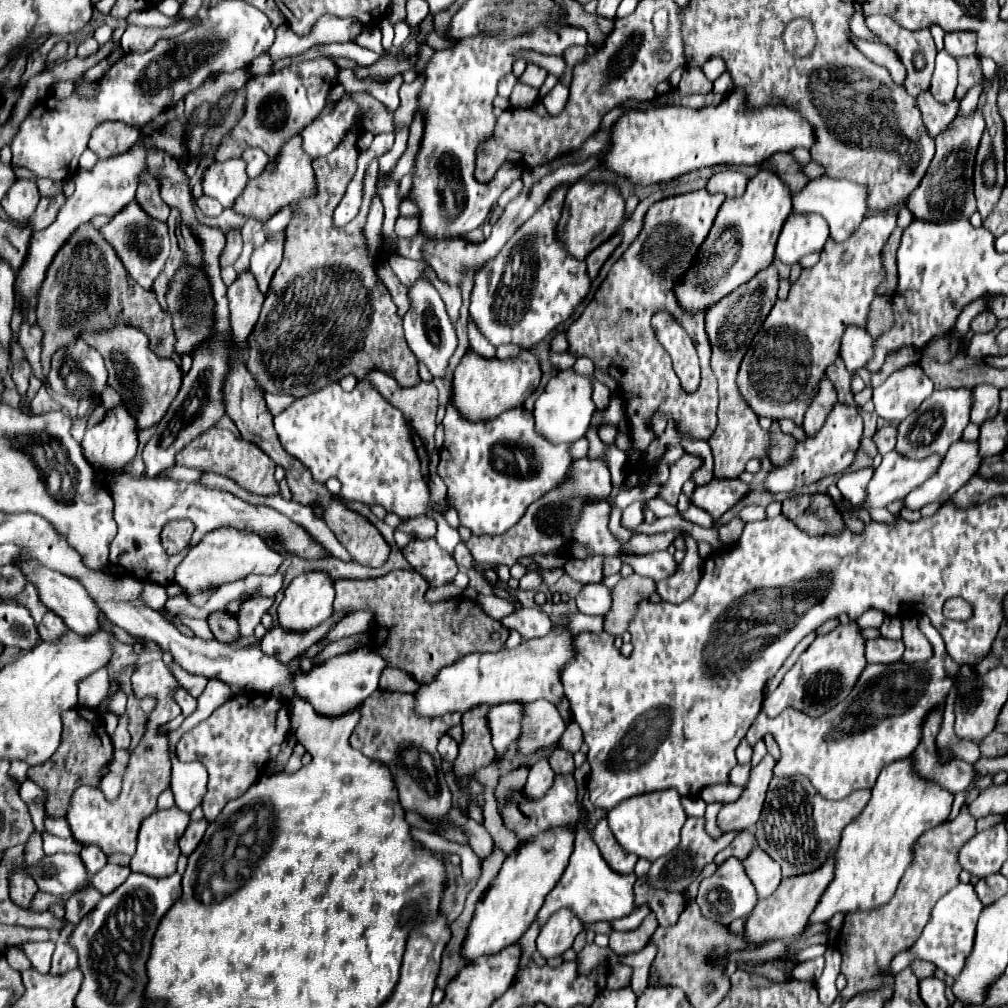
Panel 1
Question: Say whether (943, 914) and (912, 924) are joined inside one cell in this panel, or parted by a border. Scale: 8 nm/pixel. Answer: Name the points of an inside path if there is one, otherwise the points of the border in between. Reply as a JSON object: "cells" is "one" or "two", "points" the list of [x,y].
{"cells":"two","points":[[881,969],[888,969],[891,961],[897,954],[907,951],[916,943],[923,927],[930,921],[930,914],[933,912],[938,900],[960,883]]}

